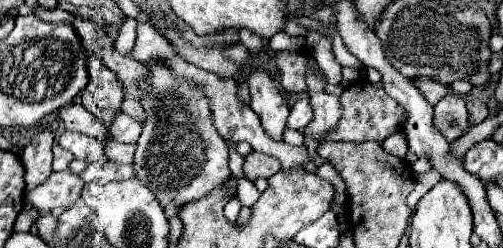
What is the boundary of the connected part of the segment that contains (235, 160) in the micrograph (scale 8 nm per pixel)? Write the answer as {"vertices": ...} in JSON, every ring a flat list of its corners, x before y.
{"vertices":[[229,142,229,146,231,146,231,150,229,150,231,172,233,172,233,176,235,176,235,178,245,178,245,174,243,174,243,158,235,152,235,144,231,144,231,142]]}

